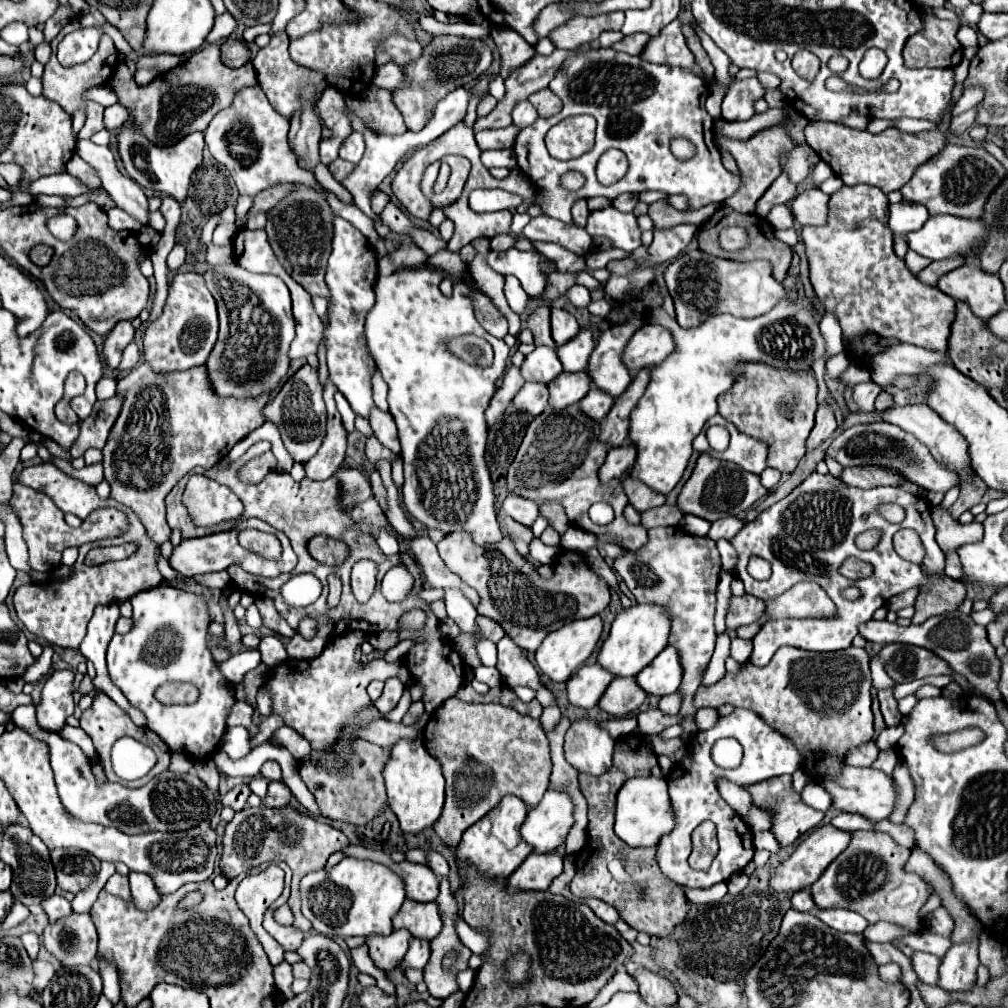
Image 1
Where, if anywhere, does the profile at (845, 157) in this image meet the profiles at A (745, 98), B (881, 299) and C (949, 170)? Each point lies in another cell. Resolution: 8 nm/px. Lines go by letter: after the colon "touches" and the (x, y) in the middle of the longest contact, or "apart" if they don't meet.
A: apart
B: touches (867, 184)
C: touches (921, 164)

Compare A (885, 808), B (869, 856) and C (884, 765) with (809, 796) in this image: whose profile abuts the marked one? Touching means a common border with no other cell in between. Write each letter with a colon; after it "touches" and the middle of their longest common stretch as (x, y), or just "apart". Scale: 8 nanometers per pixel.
A: touches (825, 790)
B: apart
C: apart

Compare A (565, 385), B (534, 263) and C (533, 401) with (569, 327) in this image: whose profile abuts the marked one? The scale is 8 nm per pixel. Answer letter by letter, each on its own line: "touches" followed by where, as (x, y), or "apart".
A: apart
B: apart
C: apart

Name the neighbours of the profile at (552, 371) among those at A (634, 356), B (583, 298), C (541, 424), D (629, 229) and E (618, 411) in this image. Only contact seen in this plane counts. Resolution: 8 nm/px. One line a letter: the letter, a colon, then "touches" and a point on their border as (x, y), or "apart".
A: apart
B: apart
C: apart
D: apart
E: apart

